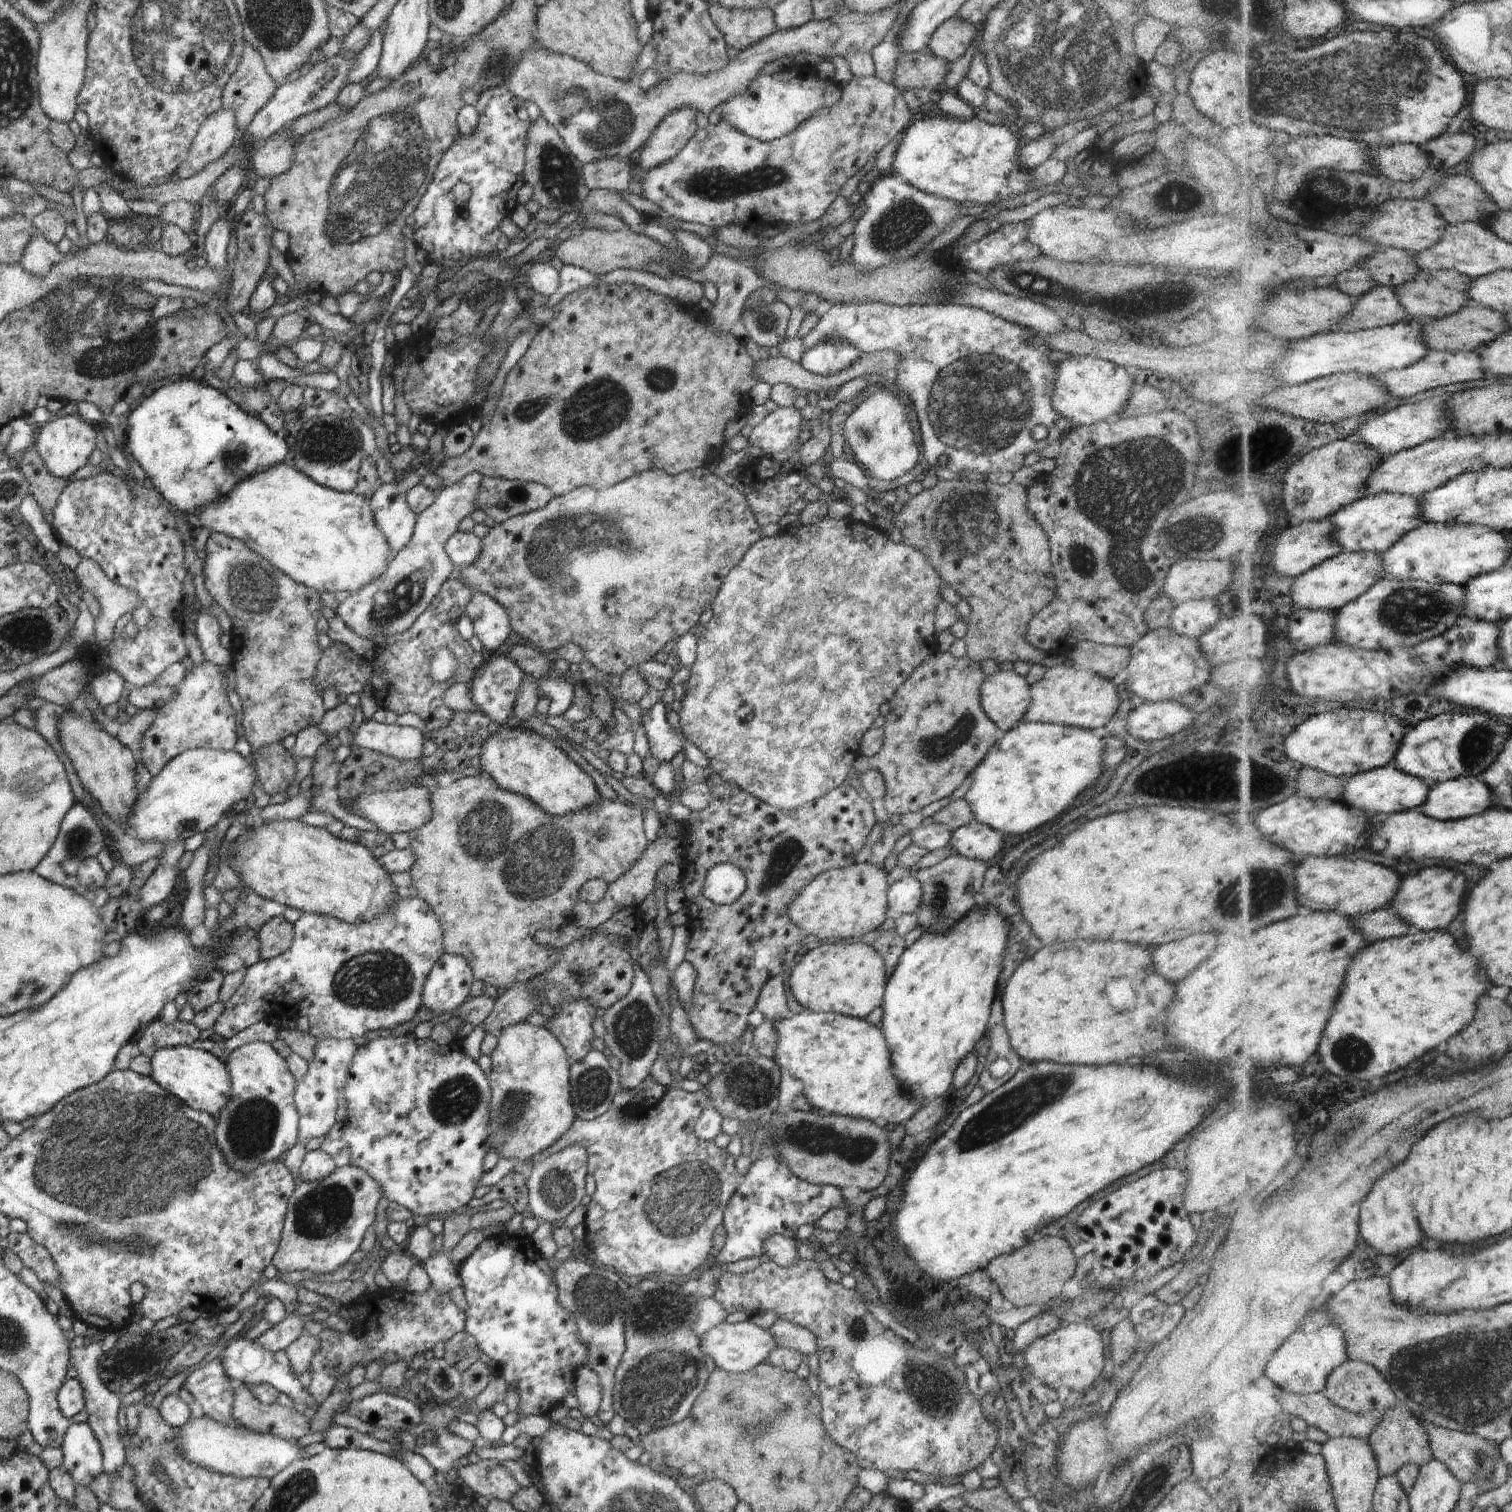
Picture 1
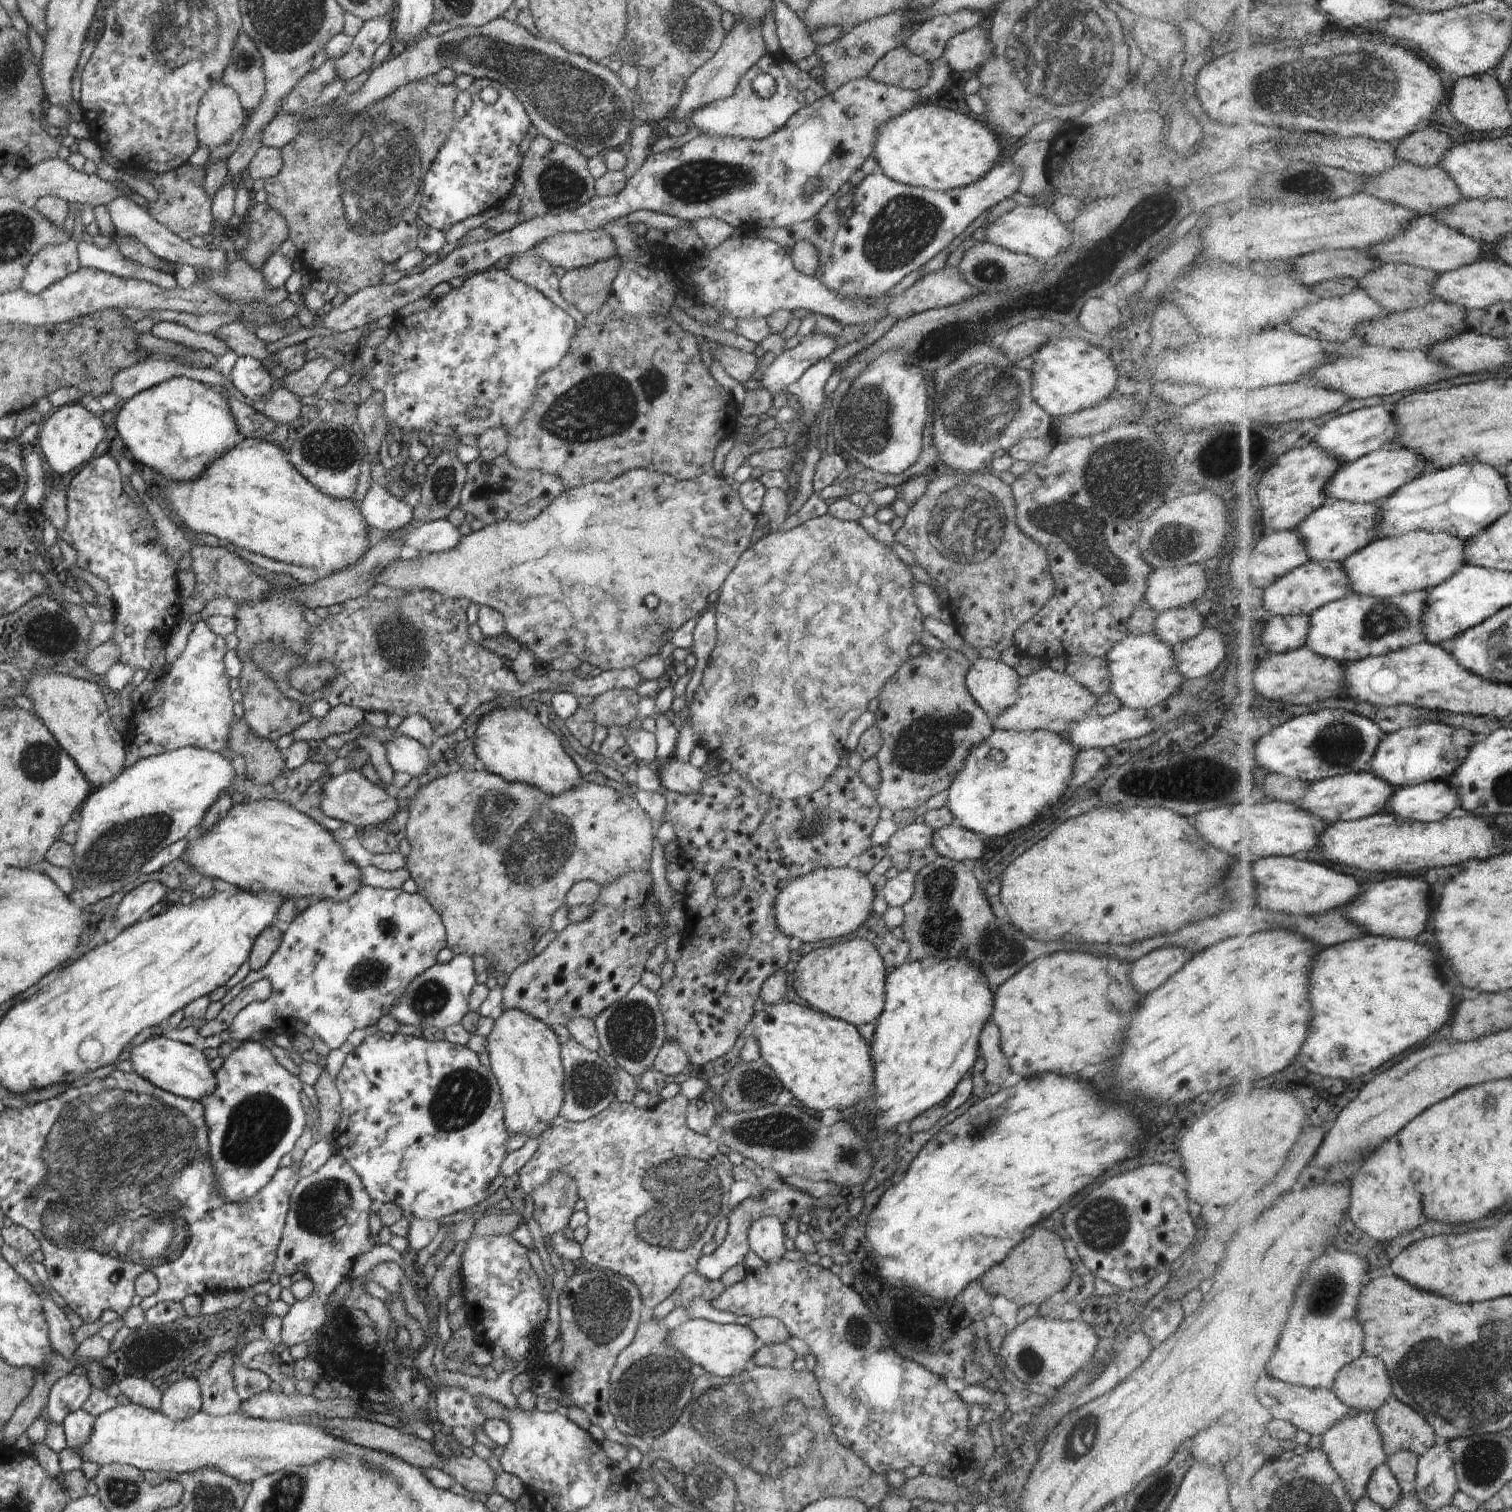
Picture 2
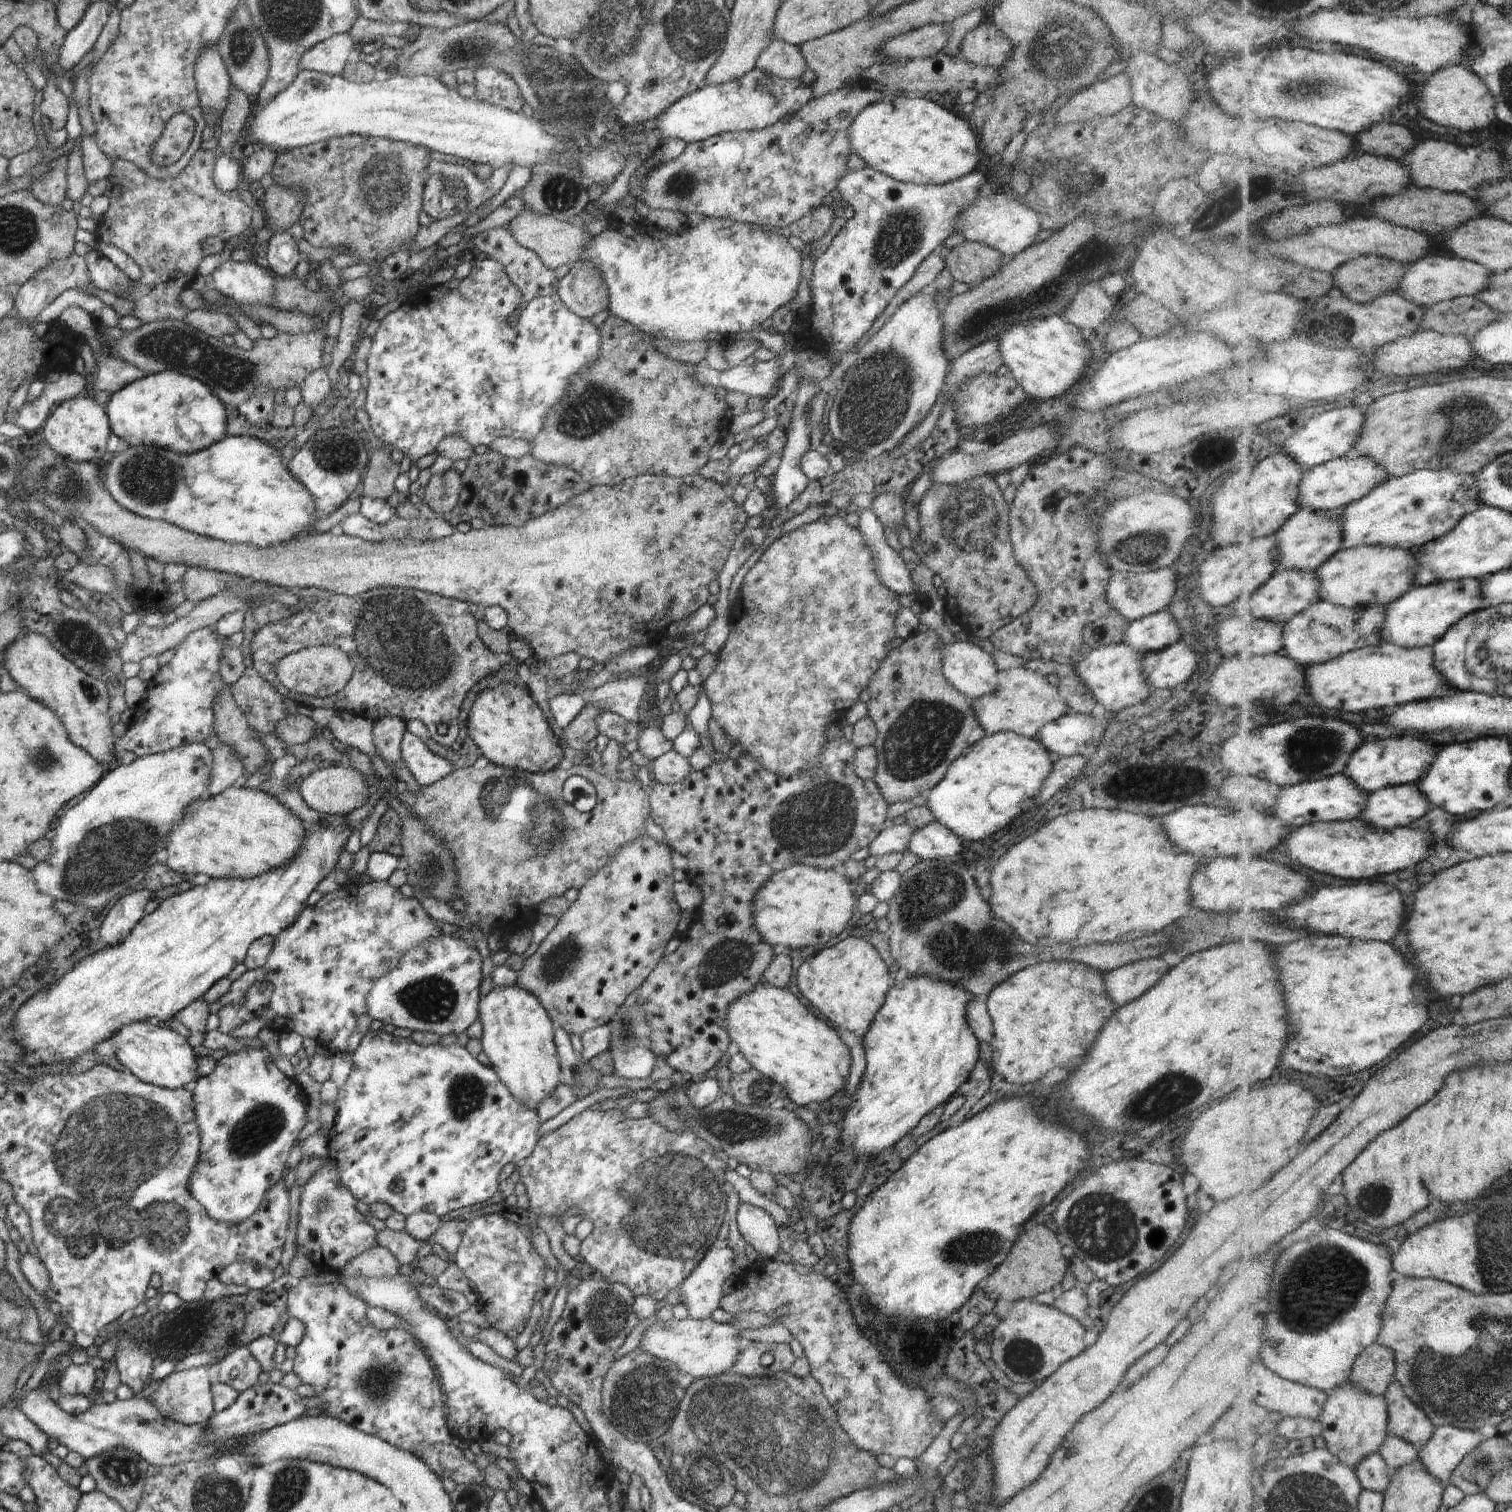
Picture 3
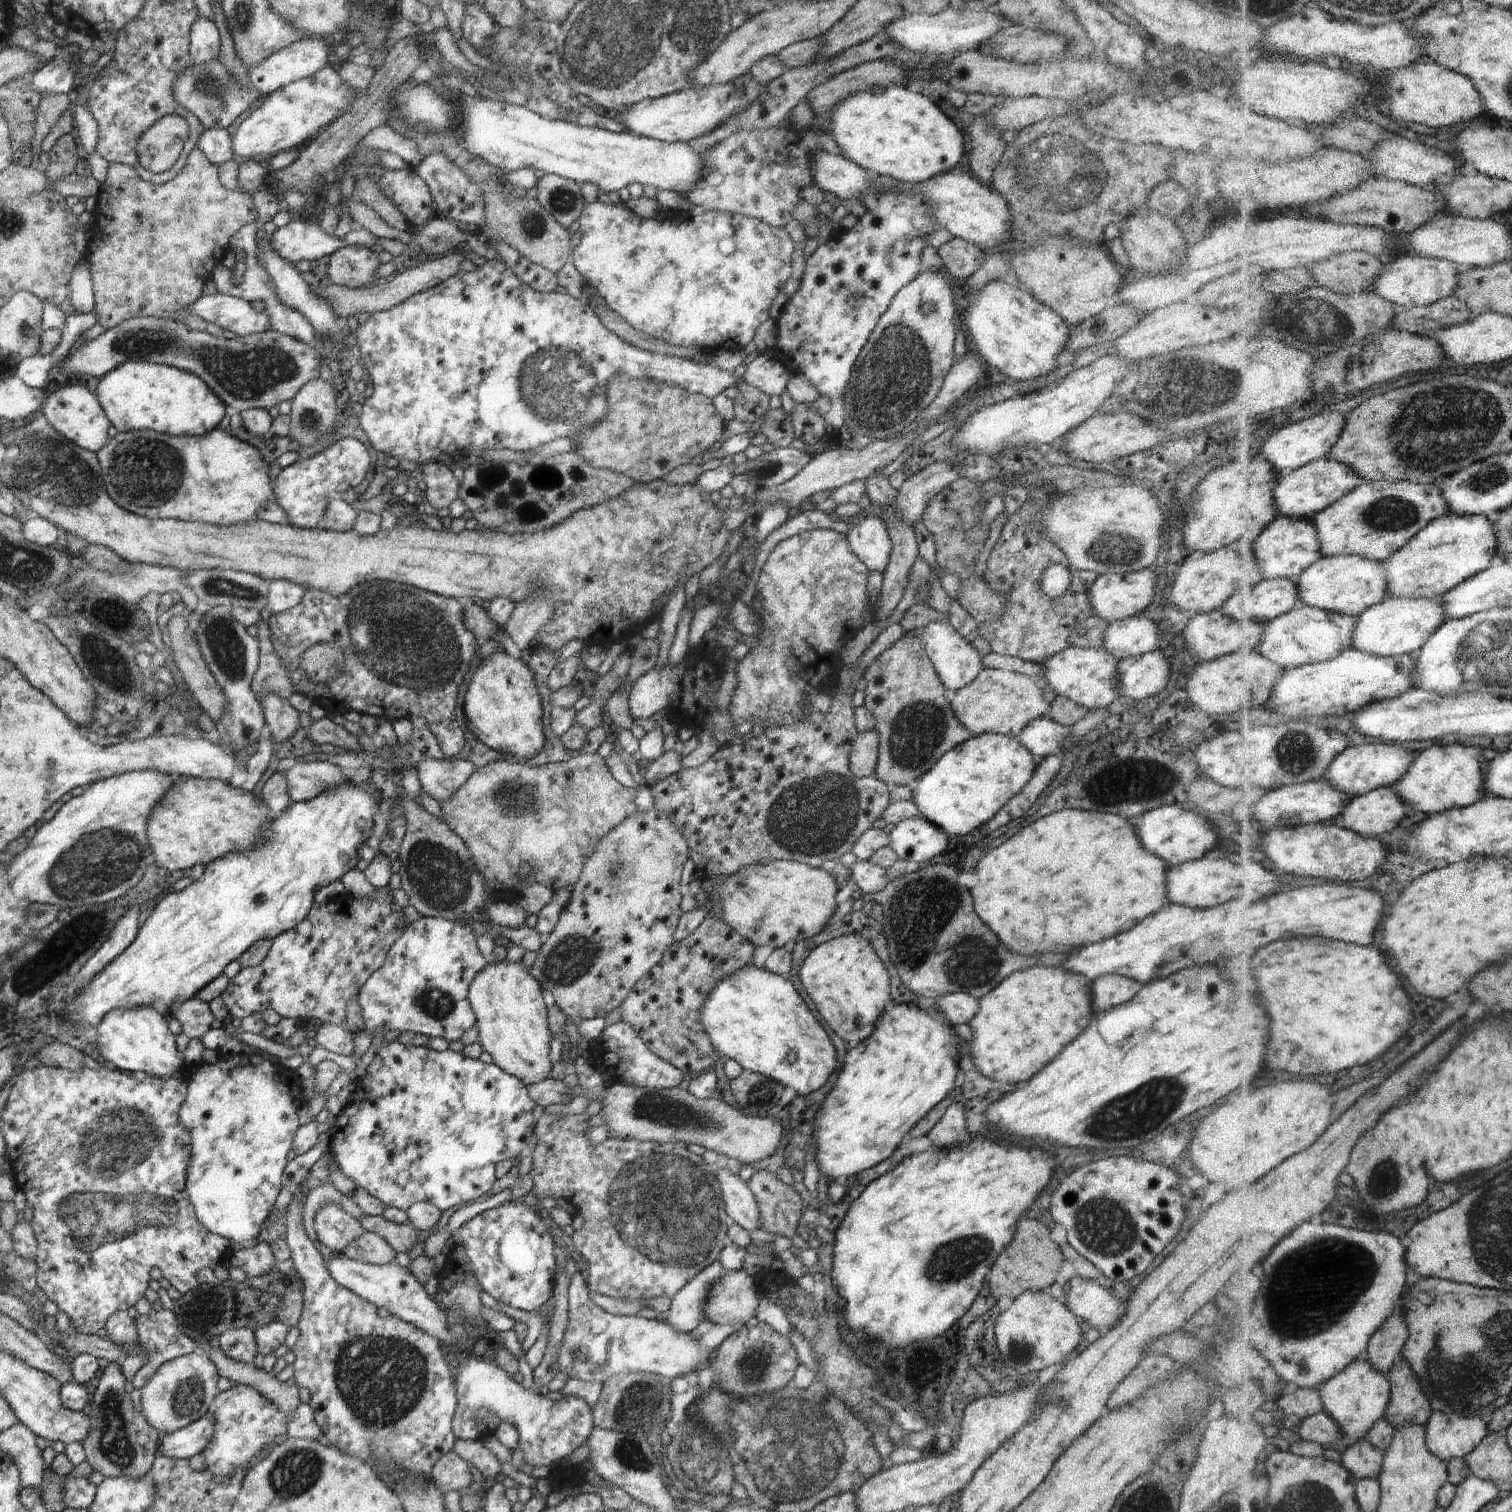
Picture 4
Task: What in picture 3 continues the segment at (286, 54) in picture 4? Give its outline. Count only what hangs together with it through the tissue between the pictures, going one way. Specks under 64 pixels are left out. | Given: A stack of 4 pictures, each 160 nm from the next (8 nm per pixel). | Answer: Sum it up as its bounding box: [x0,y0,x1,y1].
[300,33,353,76]

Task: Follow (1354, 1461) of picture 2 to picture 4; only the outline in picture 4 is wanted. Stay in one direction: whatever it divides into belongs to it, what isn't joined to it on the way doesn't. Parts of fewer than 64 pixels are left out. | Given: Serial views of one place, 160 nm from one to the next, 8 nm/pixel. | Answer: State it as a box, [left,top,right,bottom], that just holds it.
[1320,1351,1393,1448]

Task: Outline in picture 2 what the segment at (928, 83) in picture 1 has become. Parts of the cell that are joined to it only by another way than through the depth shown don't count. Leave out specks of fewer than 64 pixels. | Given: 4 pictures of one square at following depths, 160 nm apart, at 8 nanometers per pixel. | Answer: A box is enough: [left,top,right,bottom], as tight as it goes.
[869,45,932,91]

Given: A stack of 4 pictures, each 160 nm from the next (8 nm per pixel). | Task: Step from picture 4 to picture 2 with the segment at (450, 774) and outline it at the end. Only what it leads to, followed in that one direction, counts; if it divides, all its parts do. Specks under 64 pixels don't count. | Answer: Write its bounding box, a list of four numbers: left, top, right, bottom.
[383,733,429,777]

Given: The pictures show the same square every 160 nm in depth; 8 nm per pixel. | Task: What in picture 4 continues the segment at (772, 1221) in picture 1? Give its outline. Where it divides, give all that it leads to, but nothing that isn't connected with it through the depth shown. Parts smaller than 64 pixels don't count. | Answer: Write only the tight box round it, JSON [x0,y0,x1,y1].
[666,1259,725,1332]

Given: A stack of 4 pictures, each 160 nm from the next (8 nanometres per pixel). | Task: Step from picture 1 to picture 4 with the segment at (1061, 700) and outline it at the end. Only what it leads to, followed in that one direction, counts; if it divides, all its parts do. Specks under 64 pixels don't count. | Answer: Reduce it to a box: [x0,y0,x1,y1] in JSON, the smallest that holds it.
[950,667,1051,737]

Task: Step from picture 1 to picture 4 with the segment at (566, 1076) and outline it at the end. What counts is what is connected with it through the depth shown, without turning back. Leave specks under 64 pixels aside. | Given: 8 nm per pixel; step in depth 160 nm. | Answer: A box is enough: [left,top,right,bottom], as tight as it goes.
[468,963,553,1085]

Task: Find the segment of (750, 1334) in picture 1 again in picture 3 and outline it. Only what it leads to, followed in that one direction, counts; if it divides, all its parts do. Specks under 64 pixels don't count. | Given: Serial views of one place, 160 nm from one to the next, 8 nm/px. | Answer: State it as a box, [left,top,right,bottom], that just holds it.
[639,1316,742,1379]

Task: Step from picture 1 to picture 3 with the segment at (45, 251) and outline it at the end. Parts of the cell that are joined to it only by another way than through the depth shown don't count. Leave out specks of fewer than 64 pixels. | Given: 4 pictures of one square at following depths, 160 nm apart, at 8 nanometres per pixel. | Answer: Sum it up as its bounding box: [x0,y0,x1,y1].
[14,252,116,323]

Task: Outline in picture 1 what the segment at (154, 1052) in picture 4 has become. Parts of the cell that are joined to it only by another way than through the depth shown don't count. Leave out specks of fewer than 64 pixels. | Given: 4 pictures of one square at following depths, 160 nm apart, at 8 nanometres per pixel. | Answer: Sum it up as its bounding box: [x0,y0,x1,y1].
[151,1045,232,1116]

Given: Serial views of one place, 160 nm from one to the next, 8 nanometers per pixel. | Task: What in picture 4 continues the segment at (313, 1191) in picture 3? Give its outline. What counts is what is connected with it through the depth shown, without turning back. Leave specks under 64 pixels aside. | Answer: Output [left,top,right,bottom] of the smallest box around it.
[314,1203,366,1253]

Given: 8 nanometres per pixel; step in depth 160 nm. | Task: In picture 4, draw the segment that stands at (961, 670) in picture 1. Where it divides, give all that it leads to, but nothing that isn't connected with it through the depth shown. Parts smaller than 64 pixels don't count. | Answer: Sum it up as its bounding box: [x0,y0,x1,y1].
[863,635,975,786]

